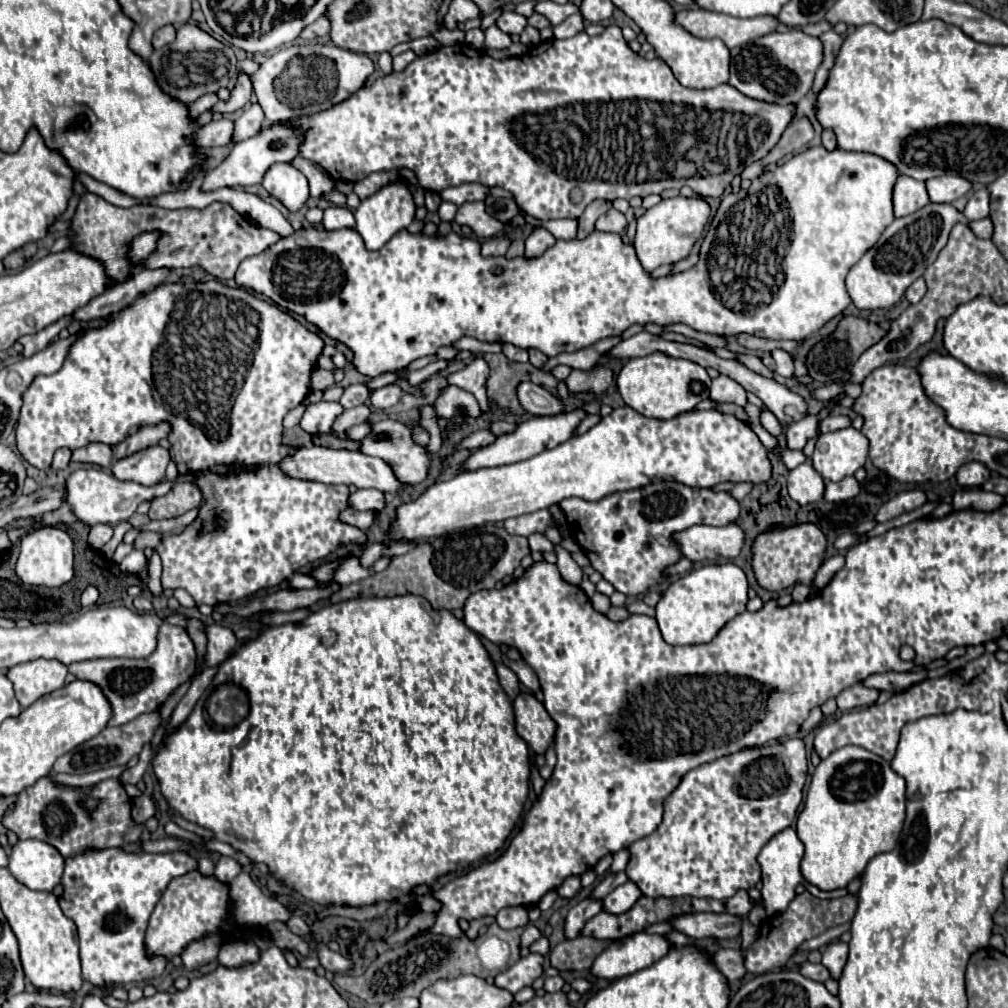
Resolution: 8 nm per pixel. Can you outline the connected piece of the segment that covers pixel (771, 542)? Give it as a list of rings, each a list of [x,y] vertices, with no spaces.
[[[799,524],[791,528],[773,528],[767,534],[757,536],[753,544],[753,570],[757,582],[767,590],[783,590],[797,582],[811,584],[817,568],[821,566],[827,540],[815,524]]]

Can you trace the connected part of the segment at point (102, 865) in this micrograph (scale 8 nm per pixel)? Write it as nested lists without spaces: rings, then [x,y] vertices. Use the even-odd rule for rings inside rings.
[[[101,848],[69,856],[61,878],[63,894],[59,906],[77,924],[83,980],[113,990],[119,984],[137,984],[157,978],[165,970],[167,960],[149,958],[145,954],[143,936],[149,916],[167,884],[175,876],[183,876],[195,868],[197,860],[185,852],[149,854]]]

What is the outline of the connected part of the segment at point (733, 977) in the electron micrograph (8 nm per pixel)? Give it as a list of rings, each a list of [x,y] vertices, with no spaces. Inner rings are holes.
[[[717,950],[713,956],[713,962],[717,964],[717,968],[723,972],[723,976],[729,982],[737,982],[743,980],[747,976],[745,964],[743,964],[743,952],[741,950]]]

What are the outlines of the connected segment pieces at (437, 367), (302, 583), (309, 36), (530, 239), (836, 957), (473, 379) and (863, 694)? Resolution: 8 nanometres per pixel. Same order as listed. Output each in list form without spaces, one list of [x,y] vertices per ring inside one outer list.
[[[444,359],[430,363],[429,365],[420,370],[411,371],[407,375],[408,382],[411,385],[416,385],[421,381],[428,379],[431,375],[435,374],[436,372],[448,368],[448,366],[449,366],[448,361]]]
[[[303,572],[295,574],[287,584],[289,584],[291,588],[315,588],[315,586],[317,586],[317,582],[315,582],[309,574],[303,574]]]
[[[325,16],[315,20],[301,32],[301,38],[305,38],[305,40],[315,40],[315,38],[325,38],[325,36],[329,36],[329,18],[325,18]]]
[[[535,228],[525,240],[525,256],[527,258],[539,256],[553,244],[555,244],[555,238],[545,228]]]
[[[831,942],[825,950],[823,950],[823,966],[829,970],[831,978],[833,980],[839,980],[841,978],[841,972],[845,968],[845,962],[847,962],[847,944],[845,942]]]
[[[473,360],[465,370],[447,376],[447,380],[449,380],[449,384],[455,384],[455,386],[459,386],[463,390],[469,390],[479,400],[479,406],[485,412],[485,410],[489,410],[487,394],[485,394],[487,372],[489,372],[489,368],[487,368],[485,360]]]
[[[857,682],[849,688],[845,688],[839,696],[837,696],[837,706],[839,710],[851,710],[851,708],[865,708],[871,706],[877,700],[879,692],[867,688],[863,682]]]

